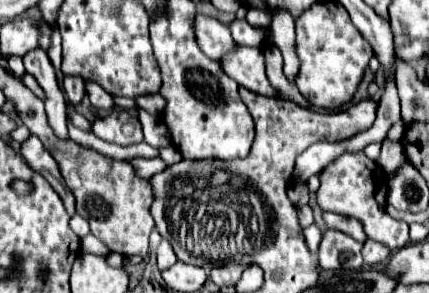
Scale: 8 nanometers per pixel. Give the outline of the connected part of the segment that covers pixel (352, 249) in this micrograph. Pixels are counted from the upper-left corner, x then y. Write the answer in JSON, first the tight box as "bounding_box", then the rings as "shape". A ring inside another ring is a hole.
{"bounding_box":[319,229,363,271],"shape":[[[327,229],[319,245],[319,265],[325,271],[357,271],[363,267],[361,247],[349,235]]]}

